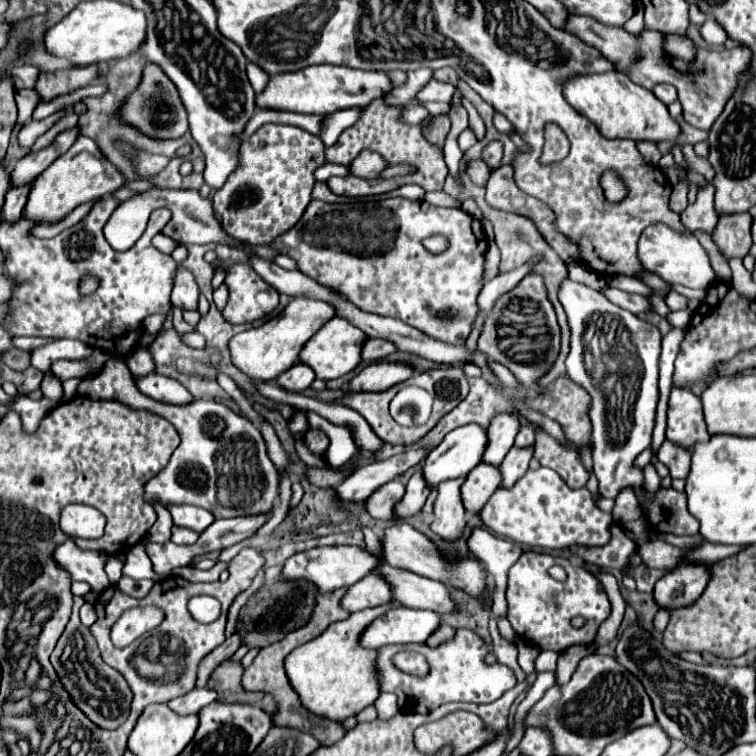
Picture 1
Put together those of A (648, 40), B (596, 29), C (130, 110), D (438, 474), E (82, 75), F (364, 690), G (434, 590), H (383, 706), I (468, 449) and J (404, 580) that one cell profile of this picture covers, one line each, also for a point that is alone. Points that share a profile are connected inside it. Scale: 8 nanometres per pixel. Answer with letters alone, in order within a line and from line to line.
A B
C
D I
E
F
G J
H

